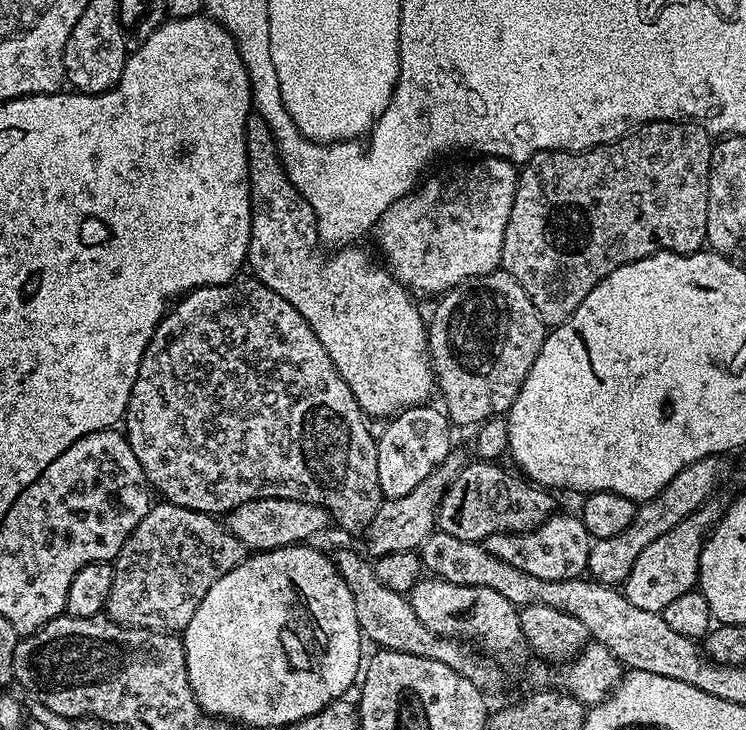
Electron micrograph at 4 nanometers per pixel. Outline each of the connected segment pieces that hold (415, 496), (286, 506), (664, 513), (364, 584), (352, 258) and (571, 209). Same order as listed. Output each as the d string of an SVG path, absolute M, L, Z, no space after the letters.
M449 454L425 480L418 482L418 486L410 490L410 494L402 494L402 498L393 500L385 499L381 503L378 514L374 514L374 518L368 523L366 529L369 552L367 555L375 558L386 554L398 554L398 550L417 551L437 527L440 499L447 488L452 485L454 477L464 469L465 463L465 457Z
M290 498L251 500L233 508L226 516L226 527L243 542L245 549L256 552L269 552L291 544L315 541L315 536L326 531L328 524L330 525L330 517L322 506Z
M707 456L686 466L681 472L674 474L671 482L653 500L643 501L637 507L636 516L622 534L595 541L588 549L587 575L599 584L623 585L638 554L642 554L642 550L646 550L646 546L650 546L654 538L666 534L690 513L709 503L708 495L715 490L716 483L720 480L720 462L722 462L720 456Z
M340 552L335 553L334 559L346 586L350 586L350 594L354 594L354 610L358 614L363 639L373 640L377 649L430 658L434 662L442 662L442 666L450 666L450 670L462 674L462 678L474 678L472 672L474 666L480 664L476 659L481 653L471 643L459 638L434 634L434 630L430 630L430 626L426 626L418 619L418 614L414 614L407 595L382 586L382 582L378 582L373 561L361 556L356 552Z
M255 114L249 115L246 122L246 130L244 131L246 138L246 158L248 159L248 193L252 199L252 233L250 234L250 242L248 243L247 267L252 267L251 275L260 283L265 284L270 290L274 290L274 294L278 294L282 298L286 298L286 302L290 302L290 306L294 306L294 310L298 310L298 314L302 314L302 318L306 318L306 322L310 326L310 330L314 330L314 334L318 338L318 342L322 342L322 346L326 346L326 354L330 354L330 358L336 363L338 374L346 382L346 386L350 386L350 390L354 394L354 398L358 402L358 406L364 412L365 417L384 416L383 418L391 418L397 412L402 412L406 408L414 408L424 406L429 403L428 395L434 392L434 372L430 367L430 353L428 350L428 334L426 331L426 320L420 317L420 312L416 309L416 304L411 300L409 289L396 279L395 275L387 267L375 264L368 257L368 252L364 248L356 248L360 246L344 246L339 249L337 256L332 256L329 260L324 260L325 249L321 247L322 241L318 231L318 221L312 207L302 198L302 194L288 181L288 176L284 173L284 167L280 161L280 155L276 152L276 139L270 130L270 126L266 126L266 122L261 116Z
M654 120L641 124L610 144L599 144L587 152L539 152L531 156L519 169L514 204L510 218L506 222L506 232L502 242L502 268L511 274L526 290L534 310L542 318L545 326L564 324L574 314L574 310L584 301L586 294L594 290L616 268L653 256L656 252L698 252L705 247L706 210L708 209L708 153L710 136L703 128L692 122L675 120Z

